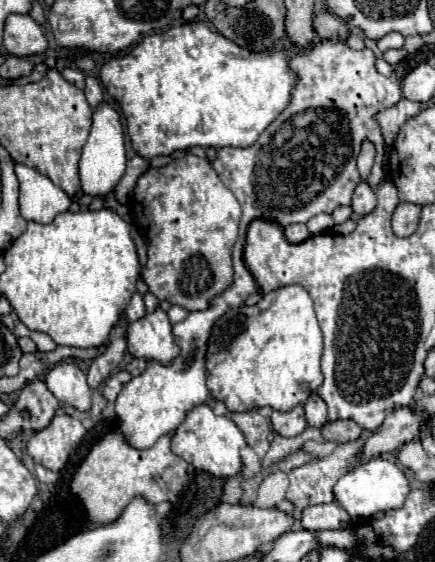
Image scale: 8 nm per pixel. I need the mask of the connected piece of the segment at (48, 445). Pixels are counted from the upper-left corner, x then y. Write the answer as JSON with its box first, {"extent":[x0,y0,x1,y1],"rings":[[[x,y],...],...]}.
{"extent":[26,414,86,472],"rings":[[[56,414],[44,430],[32,432],[26,450],[34,462],[58,472],[64,468],[70,452],[80,444],[84,434],[86,430],[80,420],[66,414]]]}

